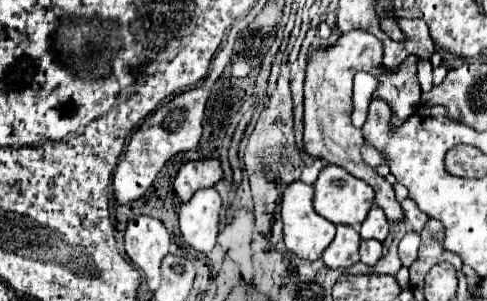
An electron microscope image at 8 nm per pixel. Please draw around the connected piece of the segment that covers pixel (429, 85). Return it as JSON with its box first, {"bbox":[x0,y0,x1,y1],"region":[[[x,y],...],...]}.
{"bbox":[417,61,433,92],"region":[[[419,61],[417,65],[418,79],[422,92],[433,88],[433,66],[429,61]]]}

